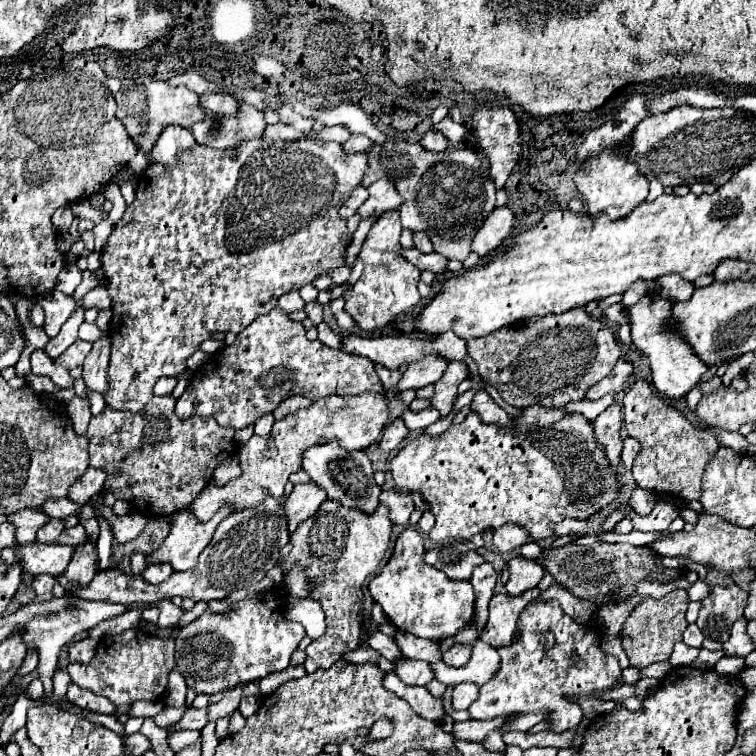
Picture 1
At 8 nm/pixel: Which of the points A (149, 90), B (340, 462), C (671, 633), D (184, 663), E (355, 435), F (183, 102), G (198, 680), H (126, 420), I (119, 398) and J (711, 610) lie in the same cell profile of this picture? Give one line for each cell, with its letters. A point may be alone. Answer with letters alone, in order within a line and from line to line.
A F
B
C
D G
E
H
I
J

